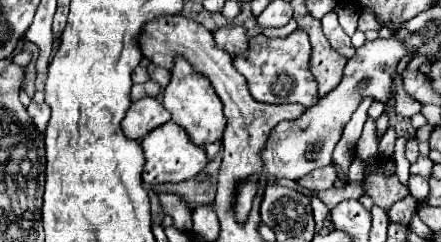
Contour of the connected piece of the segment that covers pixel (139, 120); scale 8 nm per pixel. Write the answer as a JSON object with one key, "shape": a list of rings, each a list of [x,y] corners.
{"shape":[[[147,96],[143,100],[135,100],[129,106],[121,126],[129,138],[141,140],[147,132],[151,132],[167,120],[171,120],[171,114],[165,110],[165,106],[157,98]]]}

